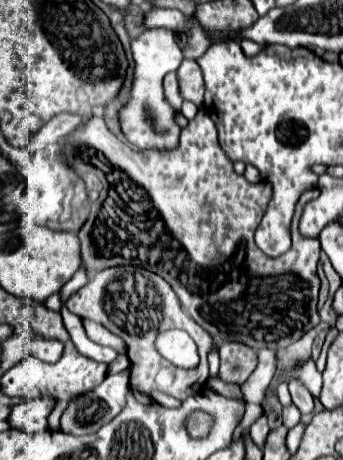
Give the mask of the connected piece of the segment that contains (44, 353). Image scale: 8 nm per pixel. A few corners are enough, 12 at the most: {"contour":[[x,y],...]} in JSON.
{"contour":[[32,338],[28,352],[40,360],[56,362],[62,344]]}

